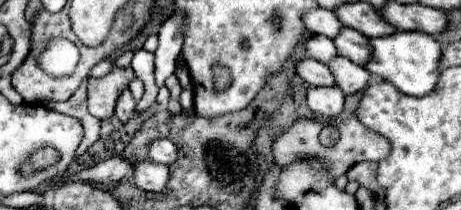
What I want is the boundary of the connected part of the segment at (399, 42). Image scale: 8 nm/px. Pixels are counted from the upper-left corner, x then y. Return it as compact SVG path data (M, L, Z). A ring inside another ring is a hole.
M394 32L382 38L372 38L370 46L372 46L372 58L364 66L370 74L388 80L400 92L410 96L424 96L436 86L440 76L438 72L440 44L426 32Z

